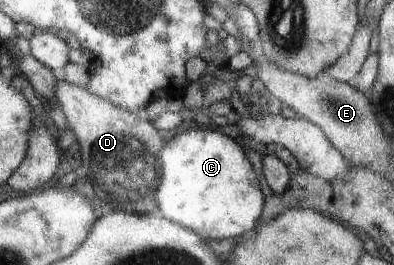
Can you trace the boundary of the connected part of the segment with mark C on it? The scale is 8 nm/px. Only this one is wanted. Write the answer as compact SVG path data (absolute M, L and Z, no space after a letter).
M217 128L190 129L170 139L162 149L162 166L156 213L167 221L198 229L206 241L240 237L256 225L264 209L258 177L242 147Z

